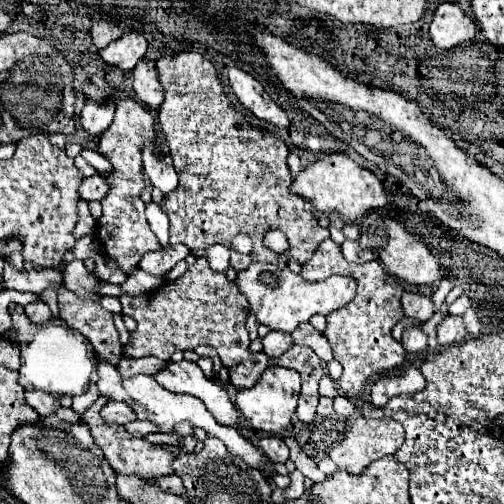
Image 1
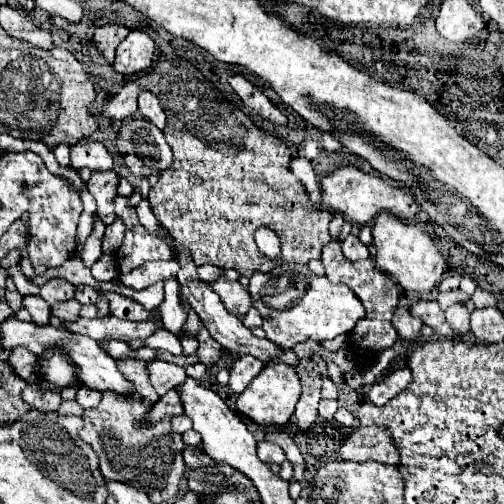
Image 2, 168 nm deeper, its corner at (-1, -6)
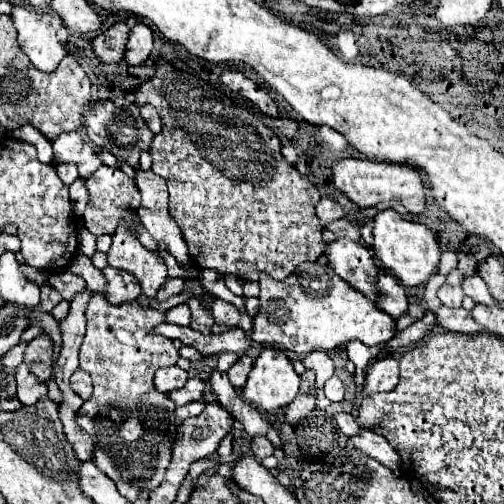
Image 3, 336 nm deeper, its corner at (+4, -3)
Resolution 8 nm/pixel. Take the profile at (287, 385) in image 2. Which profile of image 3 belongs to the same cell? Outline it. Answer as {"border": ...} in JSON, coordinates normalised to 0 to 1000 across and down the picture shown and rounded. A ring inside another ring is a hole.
{"border":[[[526,690],[502,722],[482,766],[482,790],[514,813],[538,817],[565,810],[593,778],[593,746],[581,734],[569,698],[558,690]]]}

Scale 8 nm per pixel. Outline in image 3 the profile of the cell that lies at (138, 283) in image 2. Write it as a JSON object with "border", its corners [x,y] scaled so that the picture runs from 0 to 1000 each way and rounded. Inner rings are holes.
{"border":[[[208,528],[204,532],[204,548],[212,567],[200,575],[200,583],[208,587],[208,595],[216,603],[244,603],[244,599],[260,599],[276,591],[276,560],[268,556],[268,548],[260,548],[256,540]]]}

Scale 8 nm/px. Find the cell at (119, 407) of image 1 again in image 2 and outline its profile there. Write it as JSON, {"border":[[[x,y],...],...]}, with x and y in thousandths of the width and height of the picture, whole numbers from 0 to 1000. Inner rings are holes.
{"border":[[[333,776],[329,784],[325,784],[325,792],[313,792],[302,808],[298,808],[298,815],[290,819],[290,827],[286,827],[286,839],[313,839],[317,831],[345,831],[345,827],[353,827],[353,823],[361,823],[365,819],[365,812],[361,812],[361,800],[357,800],[357,788],[349,784],[349,776]]]}

